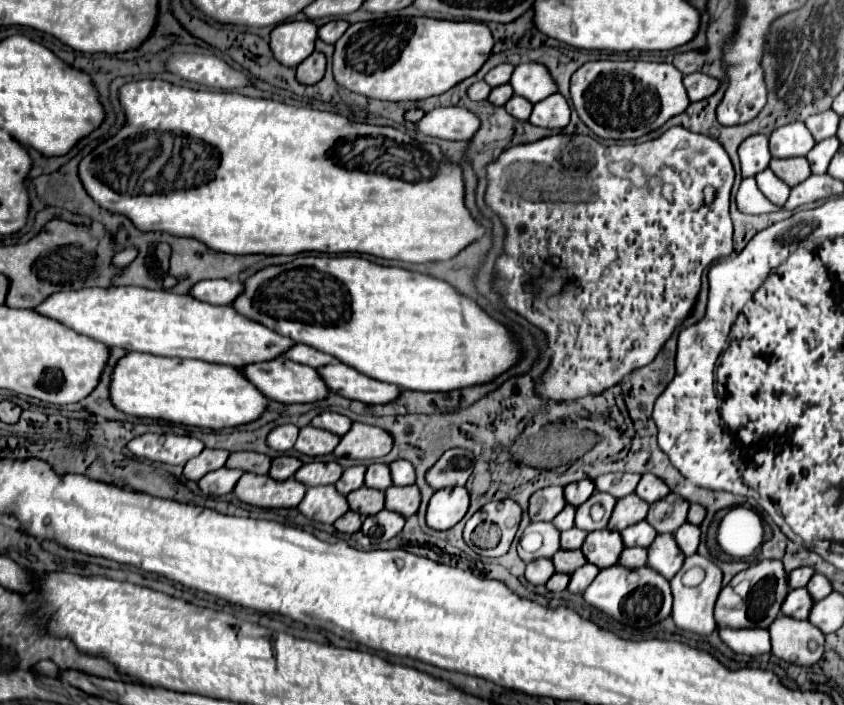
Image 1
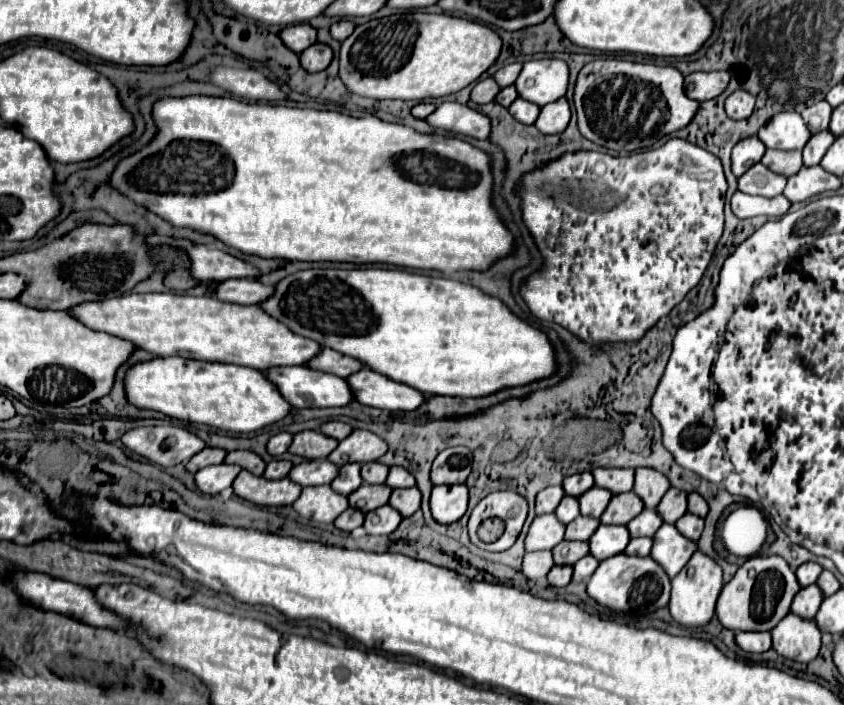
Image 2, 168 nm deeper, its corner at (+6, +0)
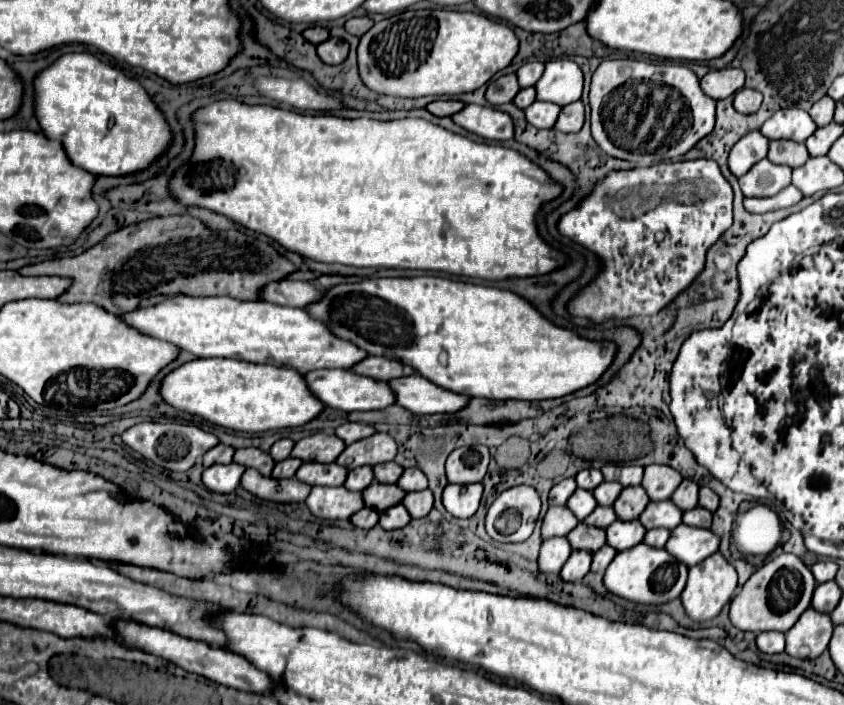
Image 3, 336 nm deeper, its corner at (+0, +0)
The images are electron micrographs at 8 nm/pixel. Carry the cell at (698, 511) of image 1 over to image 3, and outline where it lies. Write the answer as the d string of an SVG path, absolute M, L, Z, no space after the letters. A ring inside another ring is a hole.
M703 486L703 488L699 490L699 506L703 506L703 508L715 512L715 510L719 508L719 496L717 496L711 488Z

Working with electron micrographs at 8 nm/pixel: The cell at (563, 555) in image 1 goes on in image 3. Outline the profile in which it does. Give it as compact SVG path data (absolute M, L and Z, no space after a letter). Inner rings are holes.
M579 522L577 528L573 528L567 534L567 538L569 538L573 550L589 550L589 552L597 552L607 542L603 528L591 528L583 522Z

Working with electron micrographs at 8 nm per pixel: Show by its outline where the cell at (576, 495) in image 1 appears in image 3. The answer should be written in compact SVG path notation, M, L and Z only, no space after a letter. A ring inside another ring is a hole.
M589 468L589 470L581 470L577 476L577 486L579 488L585 488L585 490L593 490L597 488L601 482L603 482L603 474L601 470L595 470L595 468Z

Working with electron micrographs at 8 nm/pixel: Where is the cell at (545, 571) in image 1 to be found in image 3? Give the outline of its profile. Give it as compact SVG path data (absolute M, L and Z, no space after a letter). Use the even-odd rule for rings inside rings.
M565 536L543 540L541 554L539 554L539 560L537 560L539 570L541 572L561 572L561 568L567 562L571 552L573 552L571 544L569 544L569 540Z

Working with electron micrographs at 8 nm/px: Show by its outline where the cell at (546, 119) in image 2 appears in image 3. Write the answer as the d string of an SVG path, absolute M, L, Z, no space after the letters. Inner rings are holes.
M573 102L563 106L559 120L555 124L555 130L559 132L579 132L585 124L585 108L583 102Z

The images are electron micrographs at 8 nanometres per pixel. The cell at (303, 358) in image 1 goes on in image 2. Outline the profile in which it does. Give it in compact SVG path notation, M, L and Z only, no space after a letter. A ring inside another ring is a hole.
M323 348L317 356L313 356L313 360L309 360L307 366L313 368L313 370L321 370L321 372L341 376L341 378L347 378L349 374L363 368L363 364L359 360L343 356L339 352L333 352L331 348Z

